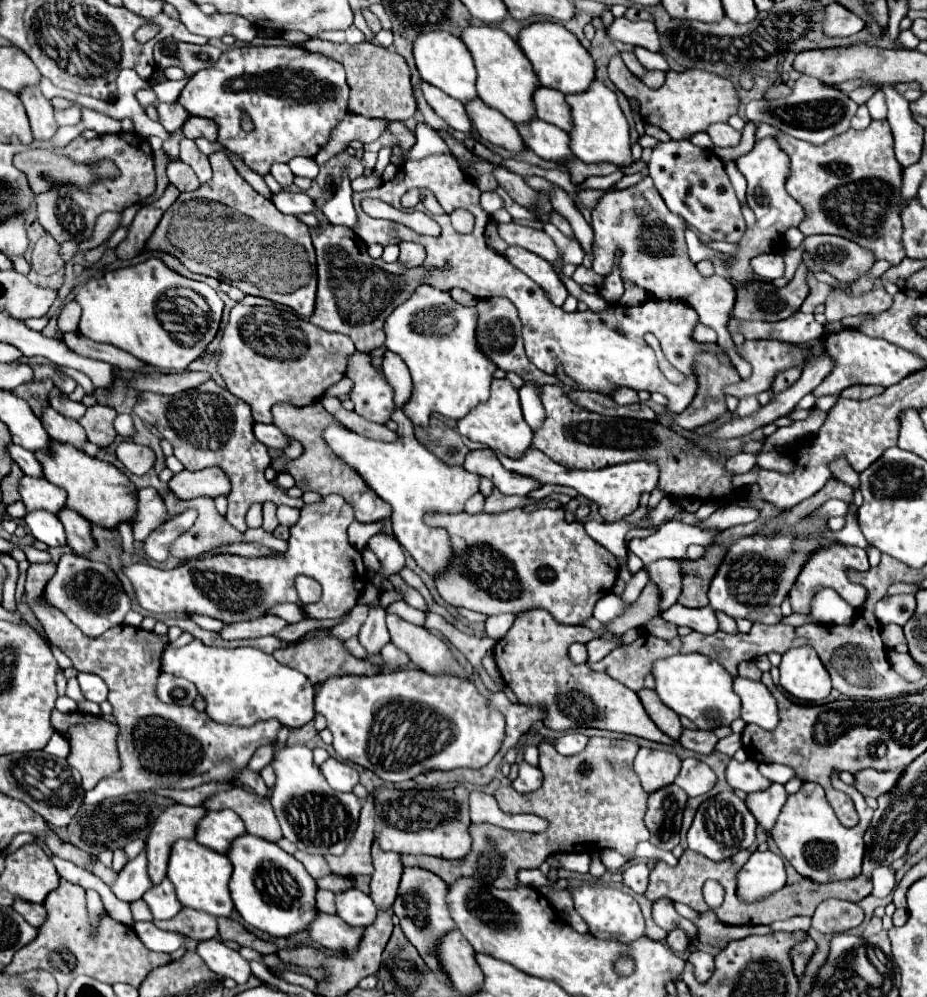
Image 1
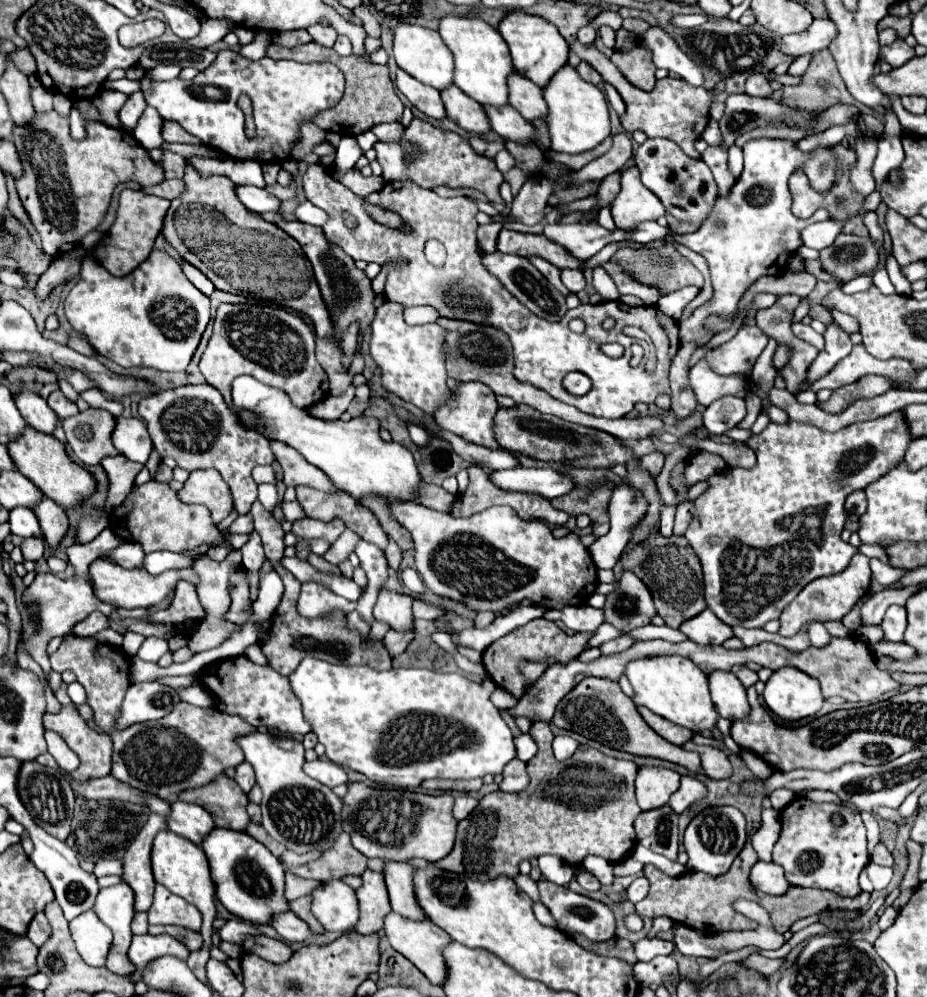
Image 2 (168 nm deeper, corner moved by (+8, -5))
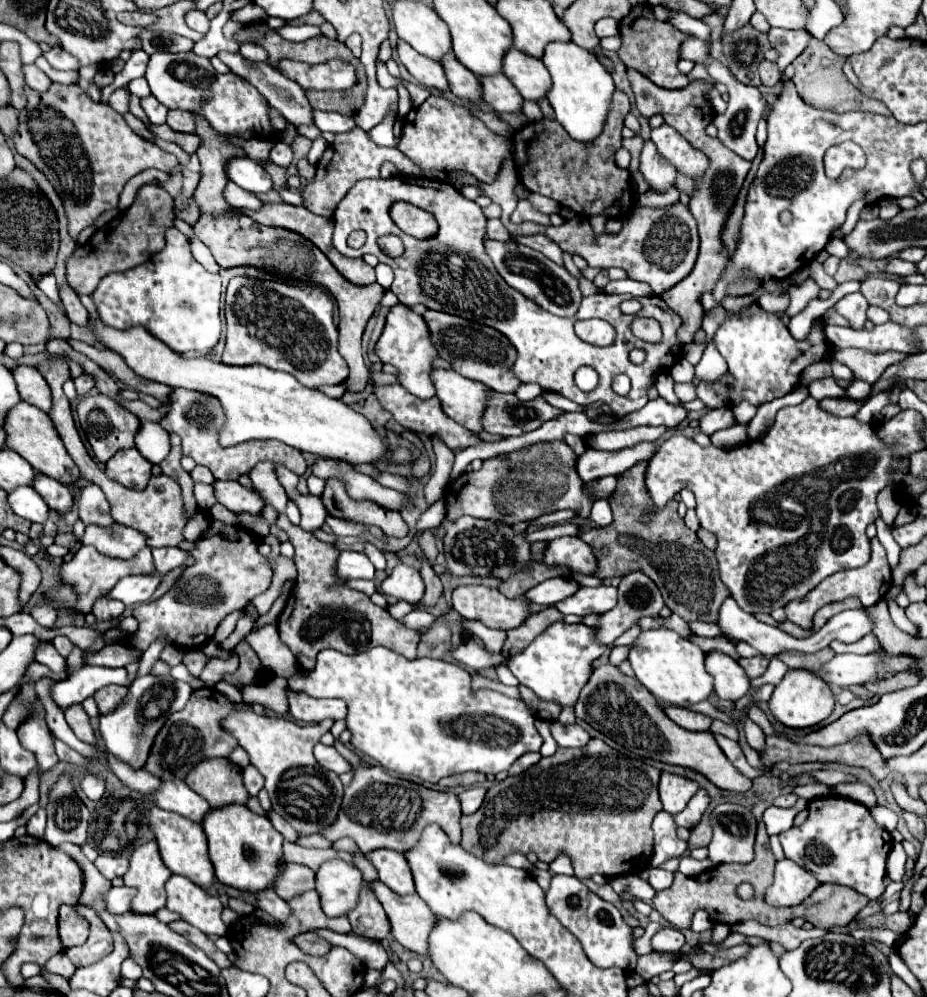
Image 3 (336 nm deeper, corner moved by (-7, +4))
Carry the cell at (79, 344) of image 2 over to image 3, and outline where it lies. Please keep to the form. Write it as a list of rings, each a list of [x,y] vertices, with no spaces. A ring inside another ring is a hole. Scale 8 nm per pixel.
[[[62,285],[60,287],[60,299],[64,303],[64,309],[66,309],[66,315],[72,323],[76,325],[82,325],[82,327],[88,327],[88,311],[86,307],[80,303],[76,291],[70,287],[70,285]]]

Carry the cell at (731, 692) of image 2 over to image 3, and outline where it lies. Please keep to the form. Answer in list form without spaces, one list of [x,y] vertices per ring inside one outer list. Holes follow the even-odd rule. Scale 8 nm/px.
[[[710,651],[706,655],[706,669],[714,677],[714,693],[726,701],[740,701],[748,689],[750,679],[736,659],[720,651]]]

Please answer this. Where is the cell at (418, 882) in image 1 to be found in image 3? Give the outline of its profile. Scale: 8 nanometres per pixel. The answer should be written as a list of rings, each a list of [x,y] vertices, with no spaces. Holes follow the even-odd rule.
[[[376,849],[366,853],[366,857],[378,869],[378,879],[388,885],[398,895],[412,895],[416,893],[412,871],[408,867],[406,855],[392,851],[392,849]]]

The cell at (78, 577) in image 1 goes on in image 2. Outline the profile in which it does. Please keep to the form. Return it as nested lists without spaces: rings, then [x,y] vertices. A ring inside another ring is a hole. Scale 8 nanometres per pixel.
[[[93,612],[93,614],[87,616],[83,622],[79,622],[79,624],[73,628],[73,632],[75,632],[77,636],[93,636],[93,634],[105,630],[105,628],[107,628],[107,618],[105,618],[101,612]]]

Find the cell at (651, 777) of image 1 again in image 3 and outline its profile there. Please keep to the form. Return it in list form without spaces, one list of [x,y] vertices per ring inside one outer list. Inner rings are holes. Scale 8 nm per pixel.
[[[664,771],[660,777],[658,791],[660,791],[660,801],[664,811],[680,813],[686,807],[688,799],[698,791],[698,783],[688,777]]]

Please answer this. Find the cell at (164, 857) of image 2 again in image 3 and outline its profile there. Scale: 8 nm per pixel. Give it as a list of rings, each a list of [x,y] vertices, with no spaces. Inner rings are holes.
[[[152,807],[152,811],[150,811],[150,827],[152,827],[154,837],[158,841],[158,849],[160,849],[160,857],[164,861],[164,865],[172,873],[190,879],[194,885],[198,885],[202,889],[210,889],[216,875],[214,875],[214,865],[210,863],[208,843],[206,843],[206,835],[204,835],[202,825],[198,825],[194,821],[188,821],[182,815],[164,811],[160,807]]]

